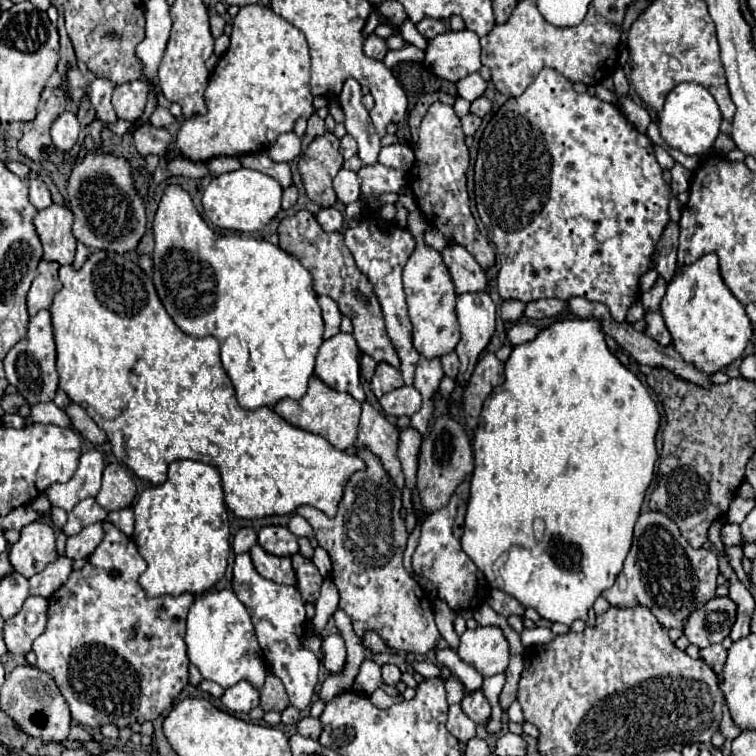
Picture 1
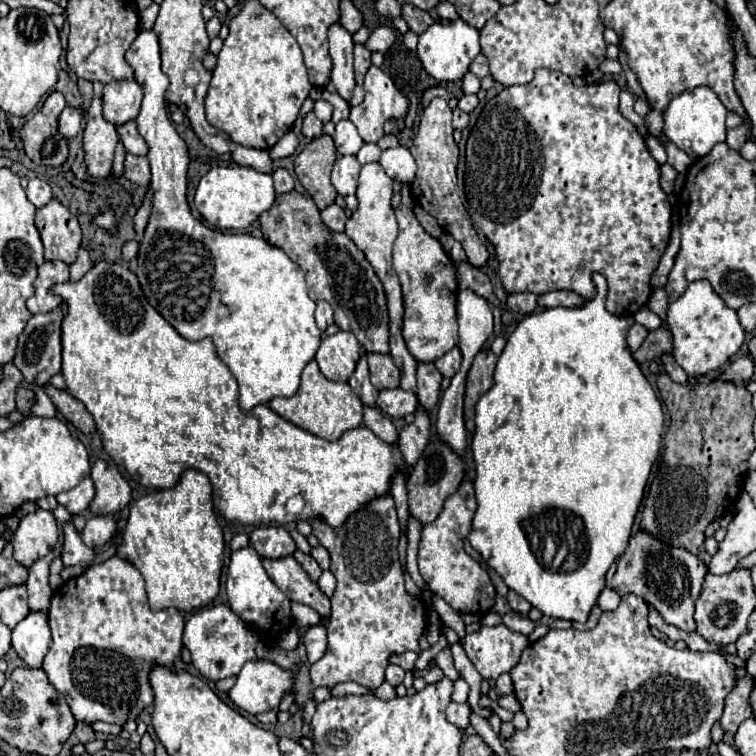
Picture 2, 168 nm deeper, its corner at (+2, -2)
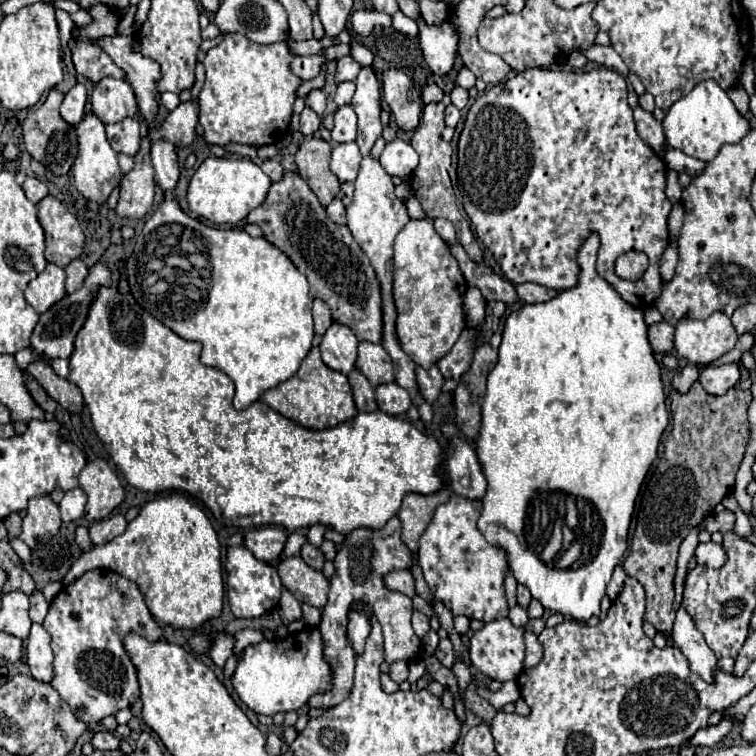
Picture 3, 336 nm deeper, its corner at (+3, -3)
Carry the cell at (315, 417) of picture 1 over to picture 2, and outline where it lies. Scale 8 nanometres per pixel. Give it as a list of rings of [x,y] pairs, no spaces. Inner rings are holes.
[[[311,360],[305,366],[297,394],[291,398],[273,398],[269,402],[269,408],[273,412],[277,412],[281,418],[293,422],[295,426],[299,426],[319,438],[325,438],[329,442],[339,440],[347,430],[359,428],[363,422],[363,402],[359,400],[359,396],[349,388],[349,384],[345,384],[345,382],[337,384],[337,382],[327,380],[321,374],[315,360]]]

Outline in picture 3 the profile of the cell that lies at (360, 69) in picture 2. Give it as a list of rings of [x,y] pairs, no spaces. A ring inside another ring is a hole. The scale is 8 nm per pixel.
[[[348,55],[348,57],[342,57],[338,59],[338,67],[336,67],[336,75],[334,75],[334,81],[336,83],[344,83],[344,81],[354,81],[356,75],[360,71],[360,65]]]

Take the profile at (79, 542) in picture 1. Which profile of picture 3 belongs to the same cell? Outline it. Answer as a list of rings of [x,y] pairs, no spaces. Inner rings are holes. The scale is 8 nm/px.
[[[116,513],[116,515],[110,515],[102,521],[96,521],[92,523],[90,527],[90,539],[94,545],[104,545],[108,541],[112,541],[114,537],[122,535],[126,531],[126,519],[122,513]]]

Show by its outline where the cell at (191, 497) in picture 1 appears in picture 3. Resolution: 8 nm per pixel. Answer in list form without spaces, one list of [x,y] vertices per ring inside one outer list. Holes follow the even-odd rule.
[[[182,493],[146,503],[120,537],[84,551],[84,557],[72,565],[62,583],[68,585],[84,571],[98,567],[134,581],[140,587],[150,613],[164,625],[176,629],[198,629],[222,613],[224,581],[218,537],[200,505],[192,503]]]

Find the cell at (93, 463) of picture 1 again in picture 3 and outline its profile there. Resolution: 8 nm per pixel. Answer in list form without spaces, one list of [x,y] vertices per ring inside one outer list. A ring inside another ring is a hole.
[[[74,487],[74,489],[64,493],[64,497],[62,497],[62,501],[58,505],[60,505],[60,515],[62,515],[64,523],[80,519],[84,515],[86,493],[80,487]]]

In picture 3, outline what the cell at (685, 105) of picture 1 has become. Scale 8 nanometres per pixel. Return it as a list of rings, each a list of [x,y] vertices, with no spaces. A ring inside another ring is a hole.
[[[706,79],[698,83],[690,93],[686,93],[682,99],[678,99],[664,117],[664,133],[670,147],[684,151],[690,157],[696,157],[700,161],[712,161],[720,147],[726,143],[740,143],[748,131],[752,129],[750,121],[740,115],[728,93],[714,81]]]

